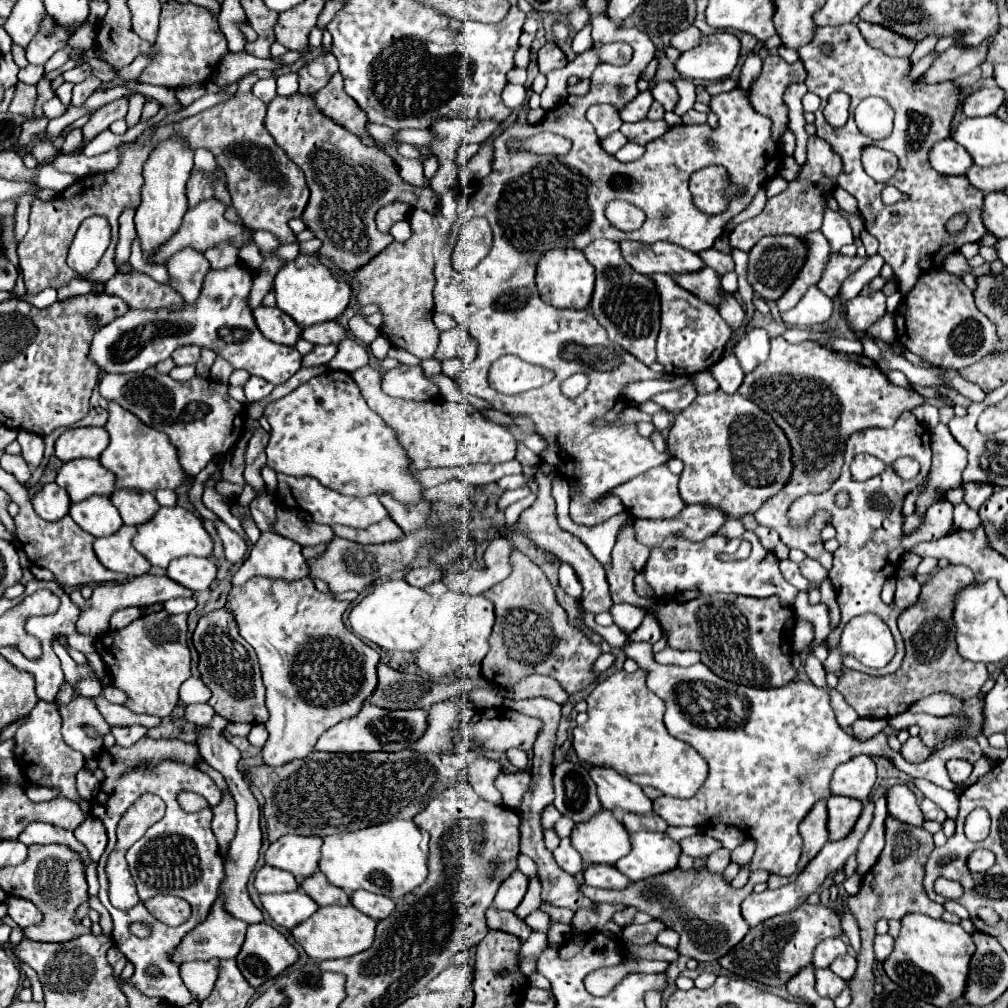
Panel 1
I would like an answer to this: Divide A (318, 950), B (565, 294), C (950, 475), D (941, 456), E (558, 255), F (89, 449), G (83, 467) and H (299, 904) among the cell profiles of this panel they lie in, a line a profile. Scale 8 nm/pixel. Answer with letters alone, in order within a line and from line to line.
A
B E
C D
F
G
H

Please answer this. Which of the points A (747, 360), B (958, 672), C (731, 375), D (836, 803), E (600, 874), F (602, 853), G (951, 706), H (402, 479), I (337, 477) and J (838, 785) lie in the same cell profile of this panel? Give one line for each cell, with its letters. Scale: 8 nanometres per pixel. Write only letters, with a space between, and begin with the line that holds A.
A
B
C
D
E
F
G
H I
J

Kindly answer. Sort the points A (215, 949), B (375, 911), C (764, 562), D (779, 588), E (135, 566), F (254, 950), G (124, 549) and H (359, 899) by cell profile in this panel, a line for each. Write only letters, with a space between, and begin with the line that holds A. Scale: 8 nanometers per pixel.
A
B H
C D
E G
F

